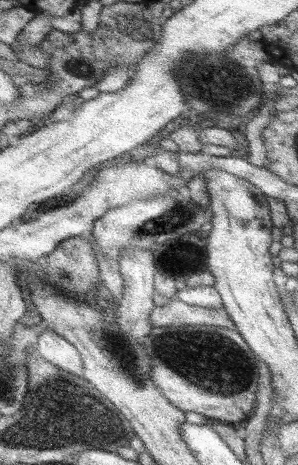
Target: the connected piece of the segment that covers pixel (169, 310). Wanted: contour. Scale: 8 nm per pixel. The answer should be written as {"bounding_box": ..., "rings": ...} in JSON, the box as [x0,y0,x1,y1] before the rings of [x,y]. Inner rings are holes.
{"bounding_box":[149,299,235,331],"rings":[[[171,299],[163,307],[153,307],[149,313],[151,327],[185,327],[185,325],[201,325],[201,327],[221,327],[235,331],[233,321],[223,309],[203,309],[187,305],[179,299]]]}

